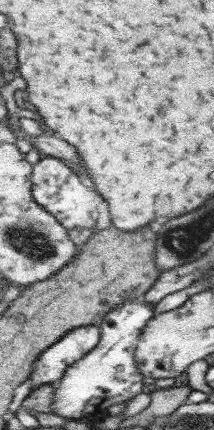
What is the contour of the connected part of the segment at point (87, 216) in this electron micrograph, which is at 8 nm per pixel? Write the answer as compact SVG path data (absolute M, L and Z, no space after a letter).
M41 156L33 166L33 197L60 222L72 230L96 226L100 216L98 204L104 199L95 187L74 169L71 164L56 157Z

